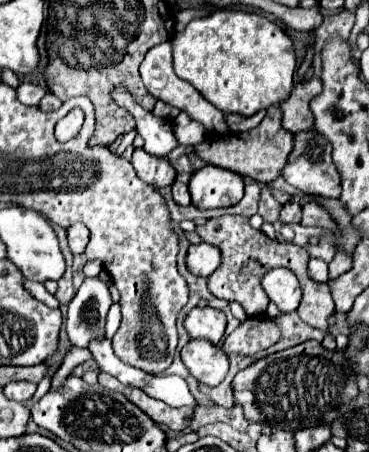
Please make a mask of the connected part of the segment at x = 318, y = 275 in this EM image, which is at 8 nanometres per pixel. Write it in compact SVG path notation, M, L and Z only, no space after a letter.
M310 259L308 273L314 281L328 281L328 265L322 259Z

